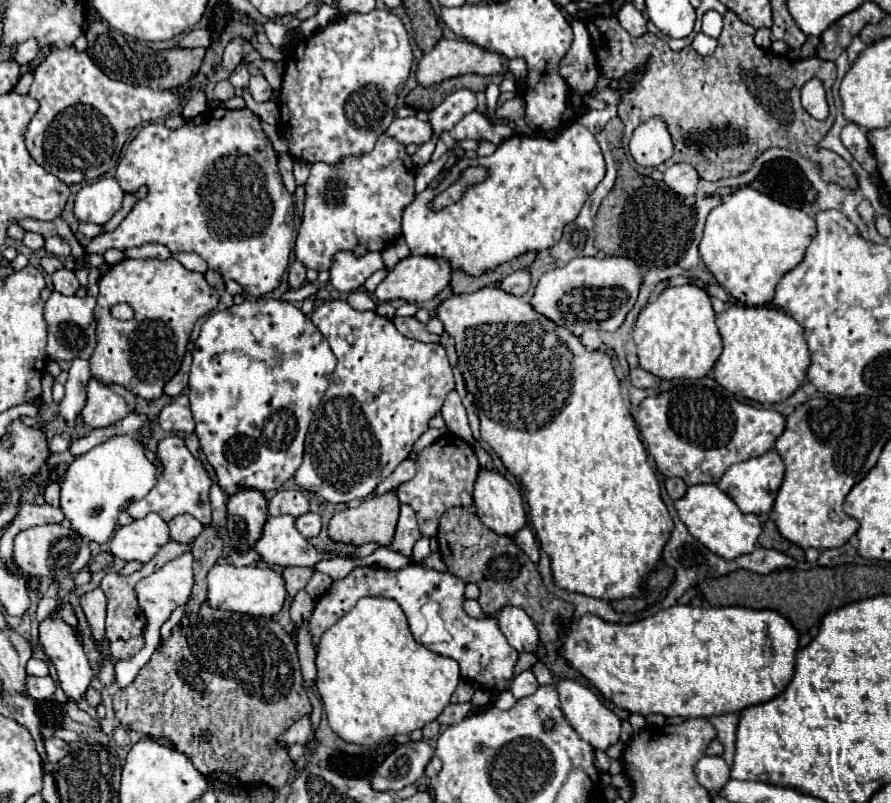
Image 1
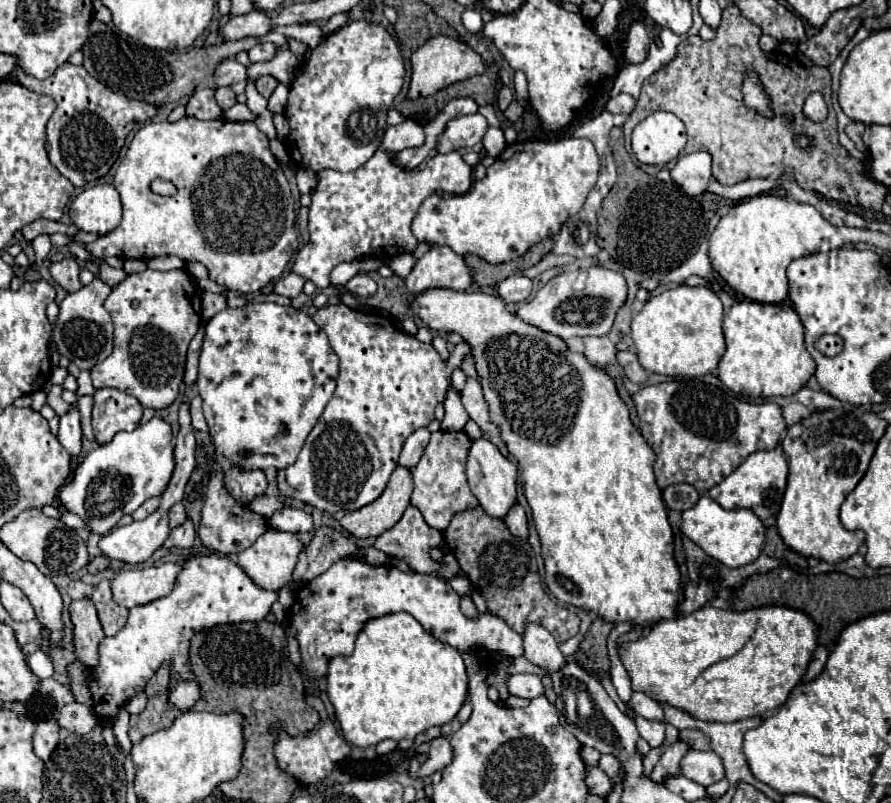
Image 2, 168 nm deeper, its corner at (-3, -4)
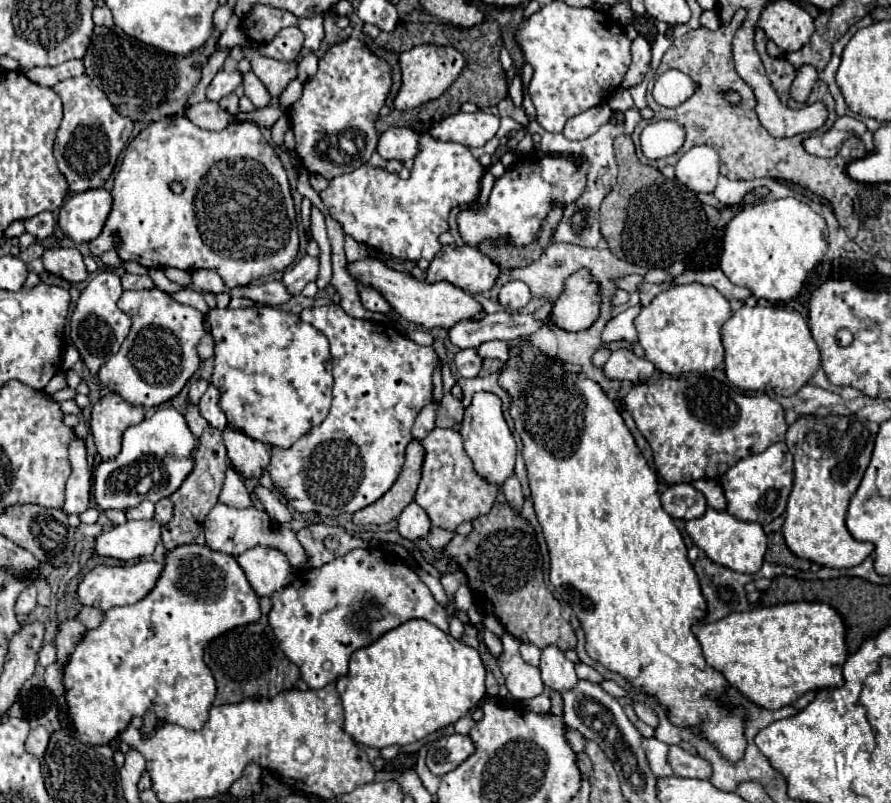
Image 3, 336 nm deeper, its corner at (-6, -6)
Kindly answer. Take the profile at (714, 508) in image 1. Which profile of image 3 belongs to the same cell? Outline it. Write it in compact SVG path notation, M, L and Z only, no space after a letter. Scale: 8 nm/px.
M709 507L703 517L687 521L685 529L687 529L689 537L693 539L693 543L701 551L705 551L705 555L711 561L715 561L717 565L723 565L737 573L757 573L763 565L767 537L759 523L743 523L725 511L715 511Z

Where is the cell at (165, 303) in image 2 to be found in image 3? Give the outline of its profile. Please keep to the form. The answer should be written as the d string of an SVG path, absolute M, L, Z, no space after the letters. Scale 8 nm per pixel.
M161 289L125 291L119 307L131 315L133 325L121 349L101 365L99 379L131 405L157 407L173 399L201 363L197 345L207 335L203 313L173 301Z

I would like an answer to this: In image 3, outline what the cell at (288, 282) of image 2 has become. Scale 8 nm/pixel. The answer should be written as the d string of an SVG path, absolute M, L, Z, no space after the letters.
M267 281L261 285L241 285L231 289L229 293L231 297L247 297L257 305L271 305L271 307L277 307L291 299L287 289L283 289L281 281Z

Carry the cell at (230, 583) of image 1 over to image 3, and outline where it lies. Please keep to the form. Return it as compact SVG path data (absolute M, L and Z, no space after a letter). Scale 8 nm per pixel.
M199 543L179 545L167 551L165 567L155 587L135 605L107 609L101 625L85 633L63 667L67 713L75 737L93 747L109 745L123 729L127 729L133 717L143 717L147 711L153 711L159 721L199 731L209 719L209 709L217 689L213 673L203 659L207 643L229 629L255 623L259 617L259 597L235 557Z

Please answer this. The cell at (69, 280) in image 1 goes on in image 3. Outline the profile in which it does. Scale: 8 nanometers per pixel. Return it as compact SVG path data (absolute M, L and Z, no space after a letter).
M51 247L43 253L43 265L49 273L67 279L69 283L79 283L87 279L87 269L83 265L83 255L71 247Z

